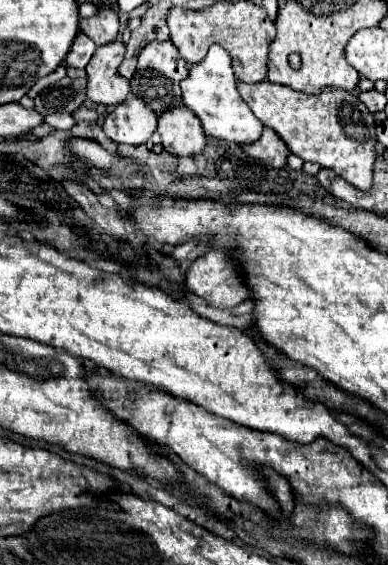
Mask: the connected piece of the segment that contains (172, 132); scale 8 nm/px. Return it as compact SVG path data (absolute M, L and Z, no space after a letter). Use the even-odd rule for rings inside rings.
M184 105L166 109L158 117L158 133L164 149L176 157L196 155L206 145L206 135L198 117Z

